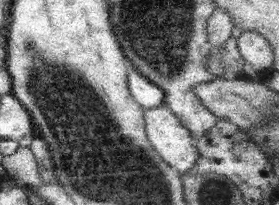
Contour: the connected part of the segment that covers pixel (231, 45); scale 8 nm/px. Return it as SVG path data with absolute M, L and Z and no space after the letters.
M231 37L223 45L223 48L212 49L208 71L217 78L225 77L226 80L245 78L246 61L239 50L237 37Z

